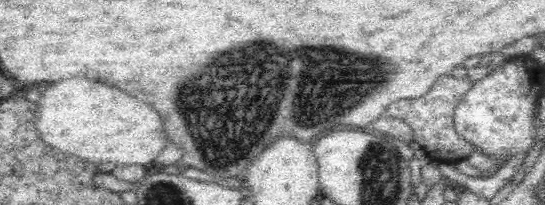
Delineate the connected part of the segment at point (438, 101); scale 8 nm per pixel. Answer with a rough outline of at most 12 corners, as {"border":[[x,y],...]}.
{"border":[[445,74],[423,97],[388,115],[411,127],[431,160],[454,164],[477,152],[457,132],[473,79]]}

